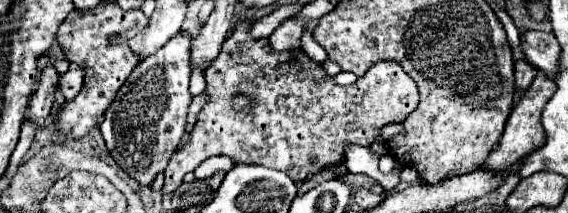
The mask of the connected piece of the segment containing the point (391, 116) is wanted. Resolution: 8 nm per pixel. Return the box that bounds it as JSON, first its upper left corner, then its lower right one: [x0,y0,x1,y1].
[164,22,419,194]

